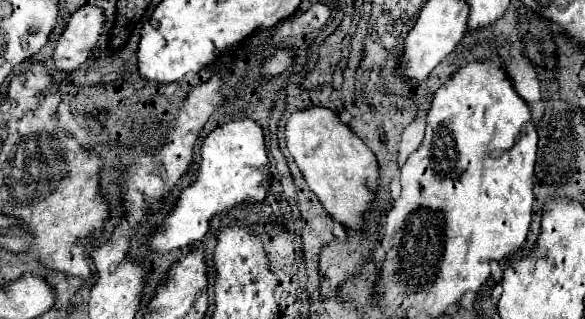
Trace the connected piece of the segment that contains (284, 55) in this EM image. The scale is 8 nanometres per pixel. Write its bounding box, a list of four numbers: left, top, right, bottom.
[262,50,292,76]

